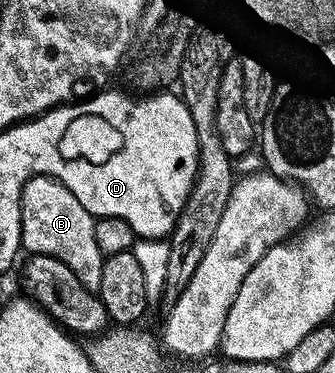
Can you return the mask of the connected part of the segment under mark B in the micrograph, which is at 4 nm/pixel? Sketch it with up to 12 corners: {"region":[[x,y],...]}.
{"region":[[38,176],[21,190],[19,242],[71,272],[105,258],[94,215],[64,184]]}

